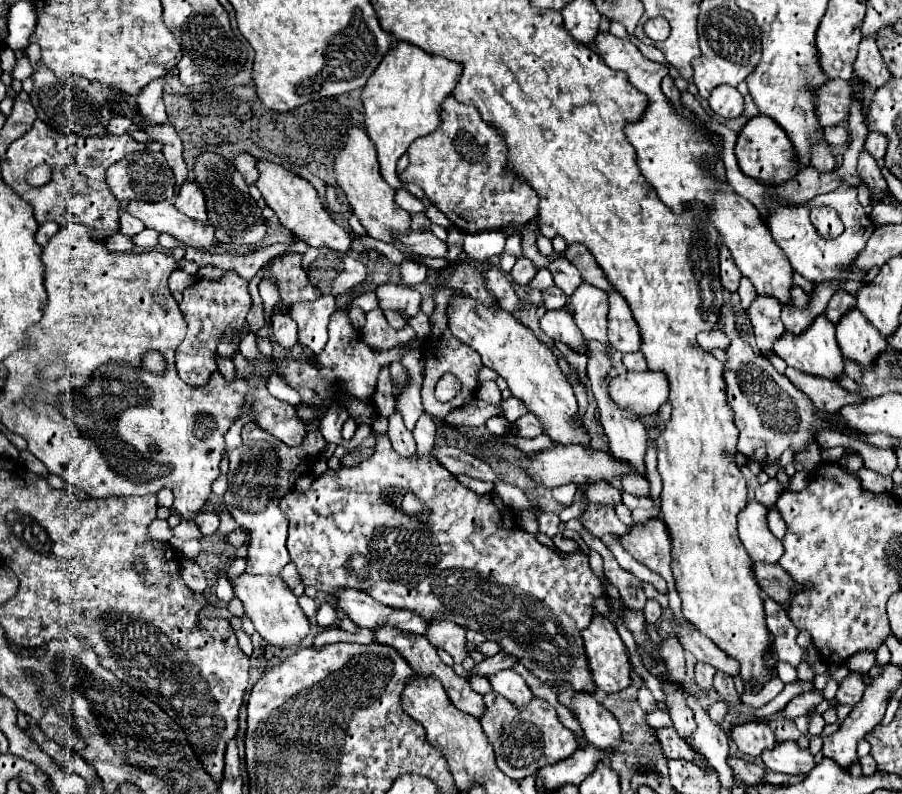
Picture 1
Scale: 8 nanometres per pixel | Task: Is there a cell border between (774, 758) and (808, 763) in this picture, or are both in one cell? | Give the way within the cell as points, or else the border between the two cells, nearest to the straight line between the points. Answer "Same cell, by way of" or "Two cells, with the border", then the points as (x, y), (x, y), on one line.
Same cell, by way of (778, 756)

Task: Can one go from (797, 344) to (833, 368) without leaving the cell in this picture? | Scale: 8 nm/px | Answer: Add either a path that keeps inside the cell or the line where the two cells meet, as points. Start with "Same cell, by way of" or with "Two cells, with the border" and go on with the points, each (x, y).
Same cell, by way of (816, 340), (832, 364)

